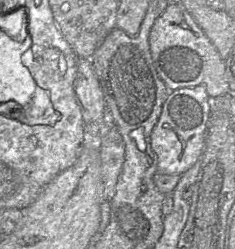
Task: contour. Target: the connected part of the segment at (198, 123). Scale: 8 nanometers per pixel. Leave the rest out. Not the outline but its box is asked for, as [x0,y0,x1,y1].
[151,86,212,176]

